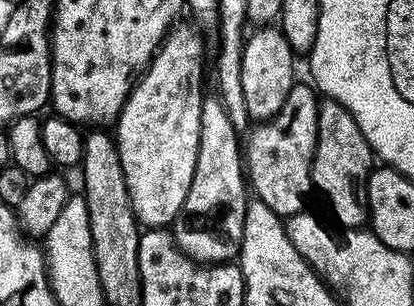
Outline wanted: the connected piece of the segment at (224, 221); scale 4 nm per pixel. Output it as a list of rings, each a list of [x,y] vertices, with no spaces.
[[[202,97],[199,132],[195,176],[191,176],[191,188],[187,188],[187,200],[183,200],[183,208],[171,223],[171,233],[177,241],[177,247],[194,262],[229,264],[241,253],[247,205],[247,174],[243,169],[243,146],[239,141],[239,133],[231,124],[219,97]]]

